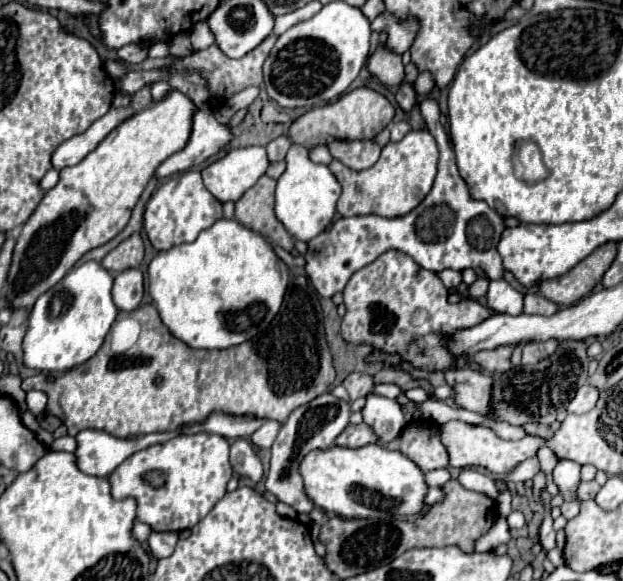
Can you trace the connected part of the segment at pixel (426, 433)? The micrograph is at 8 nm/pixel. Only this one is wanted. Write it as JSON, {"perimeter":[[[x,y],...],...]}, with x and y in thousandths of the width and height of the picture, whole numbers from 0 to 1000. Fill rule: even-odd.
{"perimeter":[[[663,725],[650,735],[644,752],[621,766],[624,773],[637,773],[653,783],[676,811],[717,804],[717,776],[705,756],[705,735],[695,728]]]}

